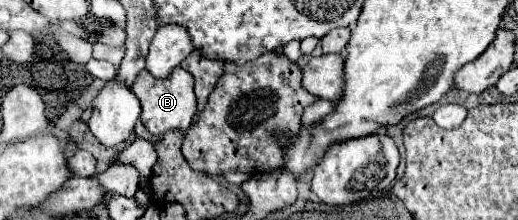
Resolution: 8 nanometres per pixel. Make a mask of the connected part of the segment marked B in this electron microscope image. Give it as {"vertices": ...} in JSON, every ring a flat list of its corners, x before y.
{"vertices":[[177,67,167,79,157,79,143,69,137,75,137,81,133,81,131,91,141,101,141,107,143,107,141,123,147,127,151,135,165,135,167,131,173,131,173,129,179,129,181,133,185,133,185,129,189,129,193,115,197,111,197,97,193,93,193,77,185,69]]}

